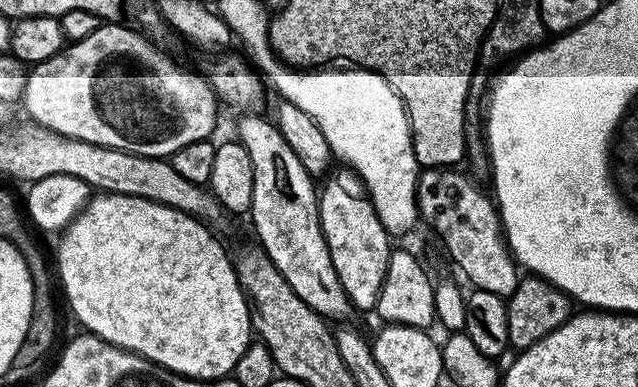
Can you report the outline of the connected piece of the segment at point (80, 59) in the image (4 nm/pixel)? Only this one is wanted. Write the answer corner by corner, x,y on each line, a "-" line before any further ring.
99,24
88,39
67,44
52,59
33,66
26,74
26,86
20,98
20,105
30,116
27,118
51,133
145,157
168,159
180,147
188,147
188,143
211,140
218,125
220,102
209,82
177,65
161,44
124,24

